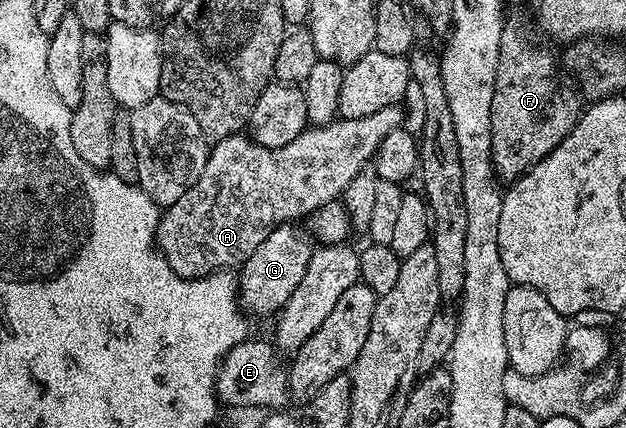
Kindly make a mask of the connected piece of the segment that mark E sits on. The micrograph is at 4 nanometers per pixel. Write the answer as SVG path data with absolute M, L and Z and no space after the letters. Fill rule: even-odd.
M249 338L225 354L216 372L216 394L223 403L225 400L240 408L263 410L280 410L287 405L284 403L289 403L288 368L285 361L279 360L277 349L269 341L268 344L264 340Z

